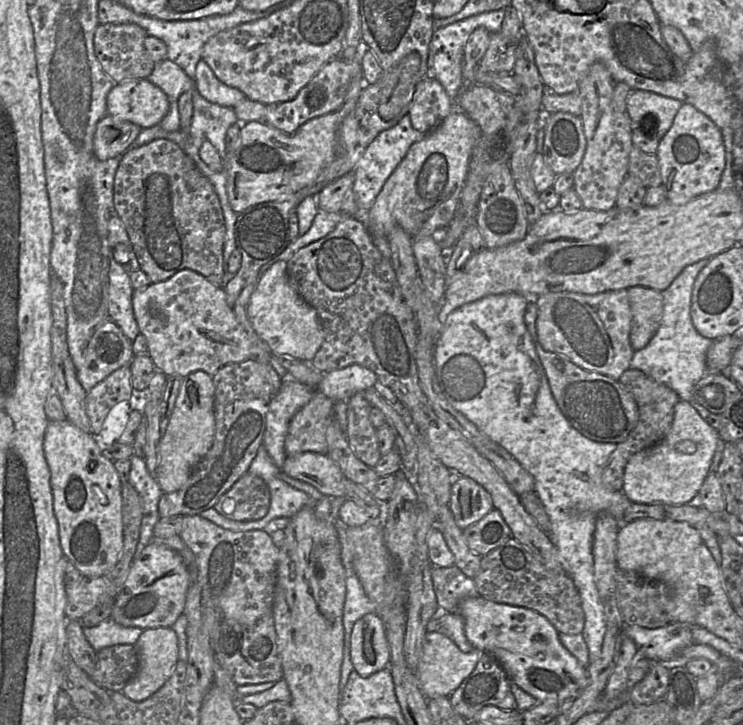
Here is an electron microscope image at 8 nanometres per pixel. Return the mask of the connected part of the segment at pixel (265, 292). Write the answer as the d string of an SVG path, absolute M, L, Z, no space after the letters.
M277 261L263 273L251 294L248 315L259 338L274 353L311 361L324 340L316 310L299 295L287 274L287 262Z

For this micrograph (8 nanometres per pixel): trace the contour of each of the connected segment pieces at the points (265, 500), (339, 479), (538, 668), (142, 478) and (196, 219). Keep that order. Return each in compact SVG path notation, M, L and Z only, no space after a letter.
M245 473L217 501L214 508L236 521L258 520L270 507L270 490L259 476Z
M302 452L286 456L282 470L288 476L310 484L324 496L345 496L345 479L328 453Z
M481 595L462 600L457 612L464 619L464 632L471 645L492 655L516 684L540 703L560 705L587 685L586 667L579 664L560 642L558 632L540 613L519 606L492 602Z
M135 454L130 458L131 467L128 482L138 492L143 506L143 517L134 560L139 558L143 549L154 537L154 525L159 520L158 504L164 493L155 476L147 469L144 460Z
M166 138L154 139L149 143L138 146L136 148L129 148L122 155L115 174L113 189L114 205L119 217L121 218L126 228L132 250L136 254L137 260L140 265L140 269L148 275L151 282L156 283L167 280L178 271L182 269L189 269L201 274L214 285L223 287L224 280L223 246L226 233L223 211L219 202L219 198L212 184L205 176L202 176L202 178L200 179L201 180L200 186L197 187L189 186L186 180L186 175L191 169L194 168L197 168L197 166L191 159L191 157L188 156L177 143Z

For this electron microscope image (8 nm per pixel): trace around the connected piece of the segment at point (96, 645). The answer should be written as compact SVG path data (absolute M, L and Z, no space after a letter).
M111 618L83 629L86 639L96 652L113 645L135 645L142 631L142 628L123 626Z

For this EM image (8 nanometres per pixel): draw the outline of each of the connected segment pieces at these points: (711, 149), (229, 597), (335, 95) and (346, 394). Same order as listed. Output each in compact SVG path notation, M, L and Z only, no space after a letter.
M683 103L673 124L661 139L656 153L666 197L688 201L719 186L725 168L725 146L721 129L691 104Z
M200 514L183 516L180 536L195 555L197 580L201 586L202 607L216 605L224 618L231 618L243 625L253 625L261 617L272 613L277 581L279 548L264 529L232 531L203 518Z
M340 58L330 60L294 99L267 105L264 123L292 134L307 121L337 111L343 105L351 80L360 73L360 68L359 61L345 61Z
M352 364L323 372L317 389L333 401L348 401L353 394L372 388L376 380L377 375L372 370Z

